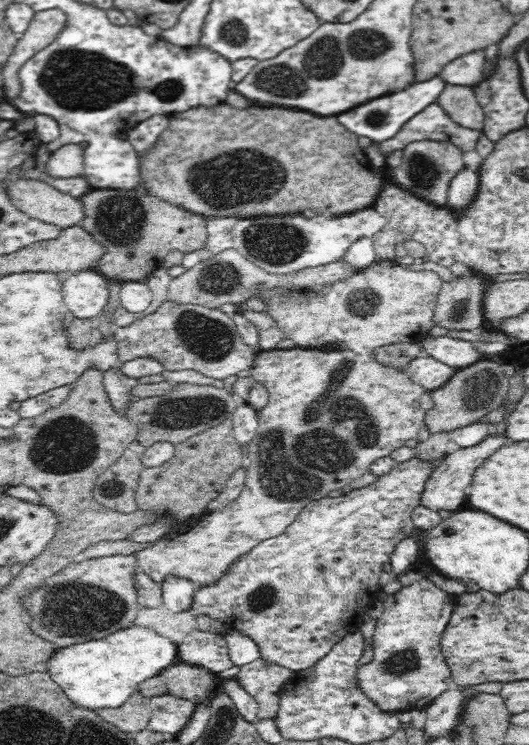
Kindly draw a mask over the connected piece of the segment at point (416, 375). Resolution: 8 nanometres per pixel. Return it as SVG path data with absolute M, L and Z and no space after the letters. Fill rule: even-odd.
M420 356L412 359L404 371L416 384L432 391L444 386L454 376L457 369L436 360L434 357Z

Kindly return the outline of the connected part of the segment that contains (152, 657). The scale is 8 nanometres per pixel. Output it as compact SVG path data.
M132 624L99 640L83 641L81 644L58 649L48 660L47 672L72 703L96 712L104 708L120 708L133 694L138 693L138 684L160 675L166 668L176 664L179 661L177 653L177 644L169 638L159 636L152 629Z

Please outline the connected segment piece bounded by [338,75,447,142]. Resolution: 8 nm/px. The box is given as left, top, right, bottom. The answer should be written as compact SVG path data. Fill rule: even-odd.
M436 75L429 80L413 83L412 86L406 90L384 95L376 100L372 99L362 104L362 106L350 110L350 112L340 114L338 120L340 120L348 130L352 130L352 132L358 134L358 136L368 136L368 138L374 140L374 142L390 140L412 116L416 116L416 113L422 112L426 106L436 103L440 92L444 90L446 85L444 80L440 79L440 75Z

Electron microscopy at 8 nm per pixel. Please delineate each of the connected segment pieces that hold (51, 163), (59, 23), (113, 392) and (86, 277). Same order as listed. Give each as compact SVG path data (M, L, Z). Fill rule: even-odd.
M66 144L56 149L48 160L48 175L56 176L56 179L85 176L83 152L78 144Z
M59 8L34 13L29 27L23 32L14 52L8 56L8 62L2 68L4 92L8 102L16 100L16 96L20 96L20 80L17 78L17 73L24 66L24 62L30 60L36 52L40 52L40 49L52 44L66 23L66 13Z
M119 365L103 371L103 385L111 401L111 405L123 416L126 414L128 404L138 399L130 393L130 390L139 382L137 379L128 377L120 372Z
M92 269L77 271L61 286L65 306L76 319L94 320L111 296L110 280Z

